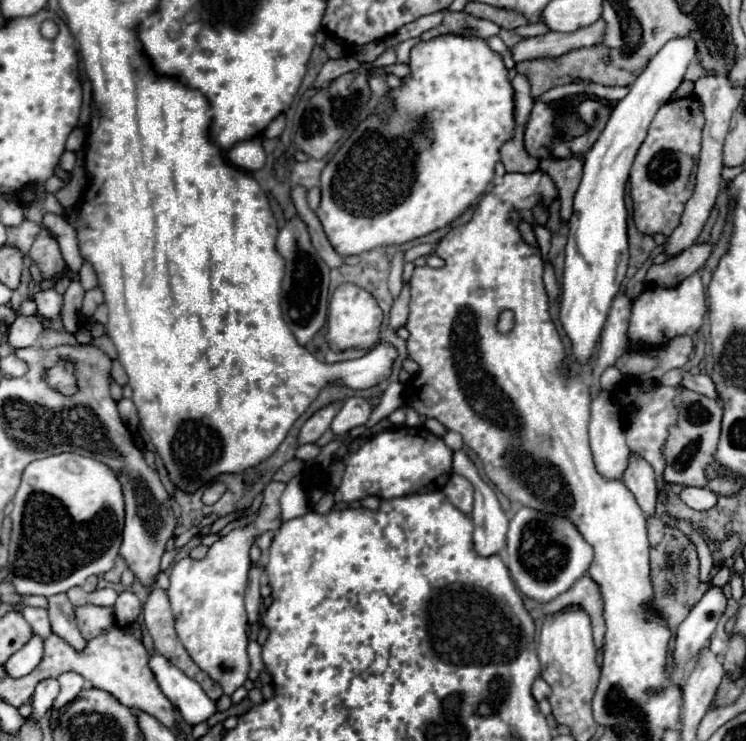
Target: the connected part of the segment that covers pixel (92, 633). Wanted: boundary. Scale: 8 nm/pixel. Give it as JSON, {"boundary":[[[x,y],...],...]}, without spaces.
{"boundary":[[[94,605],[76,607],[76,619],[84,637],[92,639],[96,637],[96,633],[102,633],[104,629],[108,629],[108,625],[112,625],[112,609]]]}

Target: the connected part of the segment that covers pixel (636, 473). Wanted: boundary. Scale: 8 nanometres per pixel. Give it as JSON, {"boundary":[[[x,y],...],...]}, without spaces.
{"boundary":[[[632,455],[630,457],[630,465],[624,471],[622,483],[630,489],[630,493],[636,499],[636,503],[644,511],[644,515],[646,517],[654,517],[658,491],[656,491],[656,481],[654,481],[652,467],[644,459]]]}

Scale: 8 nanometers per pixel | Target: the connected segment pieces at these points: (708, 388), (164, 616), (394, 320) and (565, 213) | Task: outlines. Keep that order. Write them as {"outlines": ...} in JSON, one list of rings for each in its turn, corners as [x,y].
{"outlines":[[[[684,373],[682,377],[682,385],[690,391],[696,391],[700,395],[706,395],[714,401],[720,401],[720,393],[716,389],[716,383],[712,381],[712,377],[704,375],[704,373],[698,373],[698,375],[692,375],[692,373]]],[[[154,585],[150,589],[148,601],[144,603],[144,623],[146,623],[146,627],[148,627],[150,635],[152,635],[156,651],[162,653],[164,657],[168,657],[188,677],[198,681],[200,687],[204,689],[204,693],[212,701],[220,699],[222,689],[216,685],[216,681],[212,681],[206,673],[202,673],[198,669],[198,665],[190,659],[188,651],[180,643],[180,639],[178,639],[178,635],[174,631],[174,615],[172,615],[172,609],[170,609],[168,593],[164,589],[160,589],[158,585]]],[[[405,284],[400,295],[394,300],[390,311],[389,323],[394,330],[398,330],[406,324],[409,314],[409,301],[410,287],[409,284]]],[[[578,157],[562,159],[562,161],[546,159],[540,163],[540,169],[546,171],[556,181],[556,187],[560,191],[560,203],[562,203],[560,219],[562,219],[562,223],[568,223],[568,219],[572,215],[574,193],[580,183],[580,159]]]]}

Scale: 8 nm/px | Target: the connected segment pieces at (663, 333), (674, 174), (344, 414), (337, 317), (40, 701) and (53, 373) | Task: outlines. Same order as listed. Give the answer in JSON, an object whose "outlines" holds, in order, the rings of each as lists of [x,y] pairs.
{"outlines":[[[[692,273],[676,287],[662,287],[654,285],[644,289],[632,301],[632,317],[628,325],[628,339],[630,343],[646,343],[652,347],[664,347],[668,341],[680,335],[696,333],[706,315],[706,295],[700,273]]],[[[696,97],[668,101],[654,115],[650,129],[648,129],[648,137],[638,149],[638,155],[630,171],[630,195],[634,201],[634,223],[638,231],[648,233],[648,235],[662,233],[668,237],[680,225],[684,205],[688,197],[692,195],[692,187],[694,187],[694,169],[698,163],[698,155],[700,155],[702,127],[704,127],[704,115],[702,115],[702,105],[700,101],[696,101]]],[[[350,397],[350,399],[346,399],[342,411],[338,411],[338,415],[334,417],[332,431],[336,435],[344,435],[358,425],[366,425],[372,411],[374,411],[374,405],[370,403],[370,399]]],[[[340,285],[328,305],[328,345],[332,351],[342,349],[360,349],[360,347],[372,347],[380,339],[380,323],[382,323],[382,311],[364,289],[356,285]]],[[[44,679],[44,681],[40,681],[36,685],[34,697],[32,697],[32,713],[30,713],[28,721],[32,721],[34,725],[38,725],[40,719],[52,709],[58,691],[60,691],[60,687],[58,687],[56,679]]],[[[60,359],[52,367],[48,367],[44,371],[42,379],[46,381],[48,387],[52,387],[54,391],[58,391],[62,395],[70,397],[70,395],[74,395],[78,391],[76,367],[74,367],[74,361],[70,361],[70,359]]]]}

